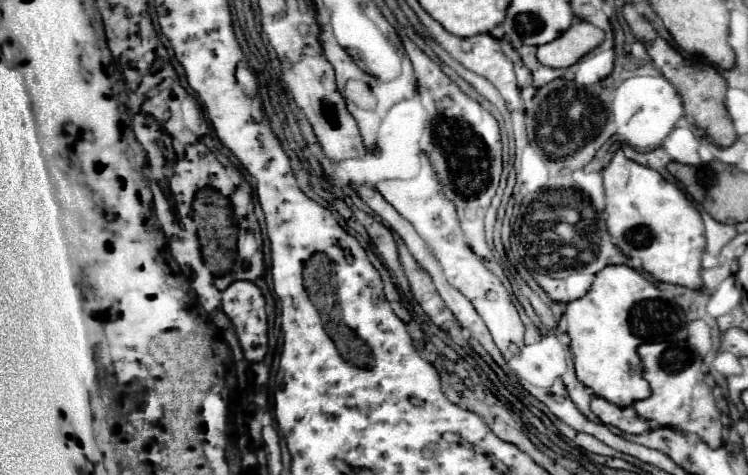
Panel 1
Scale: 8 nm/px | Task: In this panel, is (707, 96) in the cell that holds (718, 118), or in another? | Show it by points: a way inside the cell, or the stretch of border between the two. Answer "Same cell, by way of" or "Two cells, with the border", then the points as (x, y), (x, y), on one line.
Same cell, by way of (718, 101)

